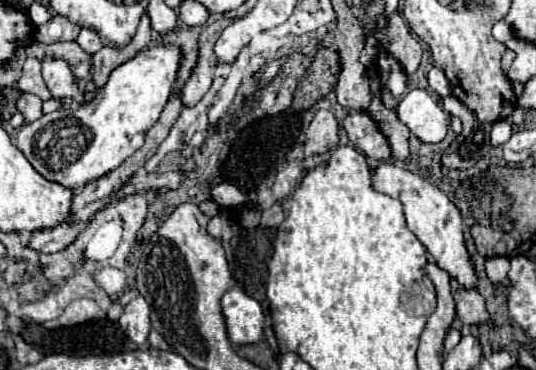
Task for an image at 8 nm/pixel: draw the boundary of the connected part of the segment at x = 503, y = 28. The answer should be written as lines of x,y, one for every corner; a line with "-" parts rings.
498,21
492,29
492,35
494,39
498,39
500,43
506,43
510,39
514,39
514,33
512,33
512,27
506,23
506,21

